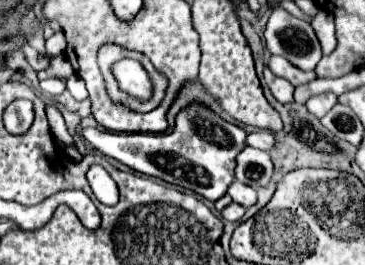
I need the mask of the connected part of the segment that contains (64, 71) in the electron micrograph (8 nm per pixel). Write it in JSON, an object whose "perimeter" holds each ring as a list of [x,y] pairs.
{"perimeter":[[[64,55],[56,56],[52,59],[50,65],[37,73],[39,79],[57,77],[67,79],[74,74],[71,64]]]}

